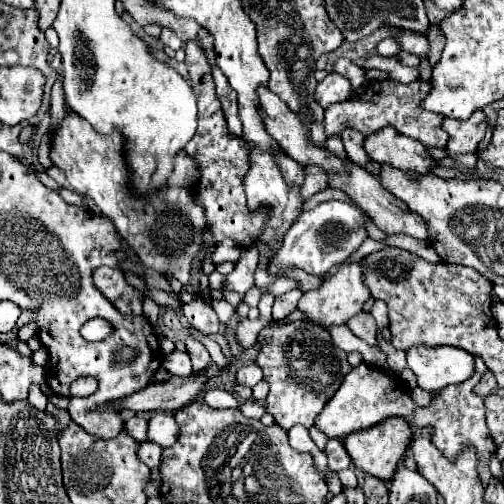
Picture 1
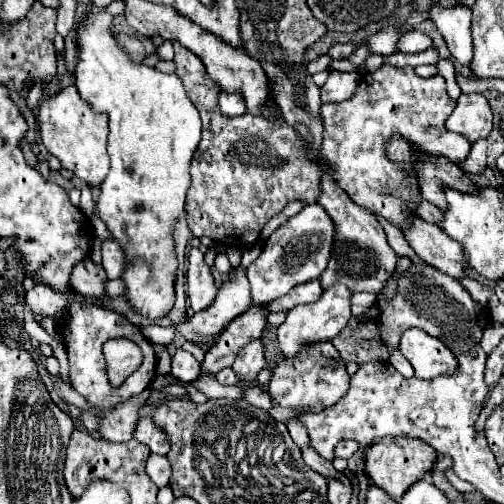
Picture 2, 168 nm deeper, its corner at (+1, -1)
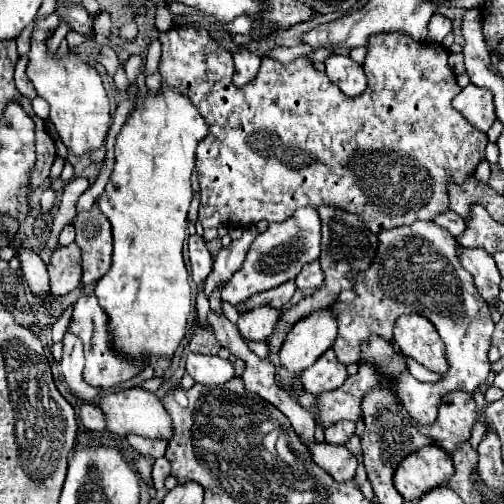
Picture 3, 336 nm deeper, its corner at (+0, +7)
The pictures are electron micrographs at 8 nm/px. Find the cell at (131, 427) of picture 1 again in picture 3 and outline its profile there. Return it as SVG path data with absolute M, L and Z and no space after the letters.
M82 404L80 406L80 422L84 426L84 430L90 432L104 432L104 416L98 408L90 406L90 404Z

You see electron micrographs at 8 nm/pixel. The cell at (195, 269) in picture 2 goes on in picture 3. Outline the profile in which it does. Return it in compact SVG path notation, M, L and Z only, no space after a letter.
M192 234L188 238L188 258L190 258L190 270L194 282L202 282L212 272L212 256L204 244L204 238L198 234Z

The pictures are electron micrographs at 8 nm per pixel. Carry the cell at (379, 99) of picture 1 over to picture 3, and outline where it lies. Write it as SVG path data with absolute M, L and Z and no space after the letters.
M190 22L182 24L182 26L174 26L168 32L162 32L158 36L158 40L162 42L162 58L160 58L160 68L158 68L158 72L162 76L162 88L176 90L176 92L184 94L198 108L198 112L202 114L202 118L208 124L208 134L204 136L204 140L200 140L200 146L196 150L196 170L198 170L198 180L200 180L198 218L204 226L204 240L214 240L218 236L220 224L246 228L246 226L254 226L260 220L280 222L280 220L286 220L288 216L292 216L292 212L296 212L302 206L318 208L322 204L328 204L328 206L334 206L344 212L352 212L352 214L360 216L360 220L374 234L378 234L382 230L398 228L404 224L412 224L416 220L434 220L440 212L450 210L448 208L448 180L452 180L452 184L462 184L470 174L474 174L476 166L484 160L484 148L488 144L486 134L476 130L472 124L468 124L468 120L460 112L456 112L450 104L462 88L456 82L456 74L448 66L450 52L442 44L416 42L410 36L404 36L404 32L384 32L384 34L372 36L372 40L368 40L368 44L366 44L366 58L362 64L366 78L368 78L368 88L358 98L348 98L328 80L326 74L318 74L312 68L310 60L304 56L294 60L288 66L284 66L272 58L262 58L262 66L260 66L258 76L252 82L248 82L246 86L238 88L232 84L232 76L234 76L232 54L228 50L224 50L208 34L208 30L204 26L190 24Z

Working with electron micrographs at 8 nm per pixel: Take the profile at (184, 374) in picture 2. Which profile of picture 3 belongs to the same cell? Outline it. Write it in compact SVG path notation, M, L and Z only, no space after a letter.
M188 354L186 372L200 384L224 384L236 376L230 360L206 354Z

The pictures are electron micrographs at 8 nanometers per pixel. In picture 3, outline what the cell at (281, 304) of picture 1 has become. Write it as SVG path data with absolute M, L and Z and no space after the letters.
M320 262L306 264L300 272L300 276L296 276L296 286L300 290L314 290L314 288L322 286L322 282L324 282L324 272L320 268Z

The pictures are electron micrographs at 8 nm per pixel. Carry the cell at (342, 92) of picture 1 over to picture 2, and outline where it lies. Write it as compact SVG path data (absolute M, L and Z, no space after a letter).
M329 72L329 78L325 82L325 86L321 88L321 100L323 102L343 102L347 98L351 98L351 94L357 88L357 74L349 74L349 72Z

